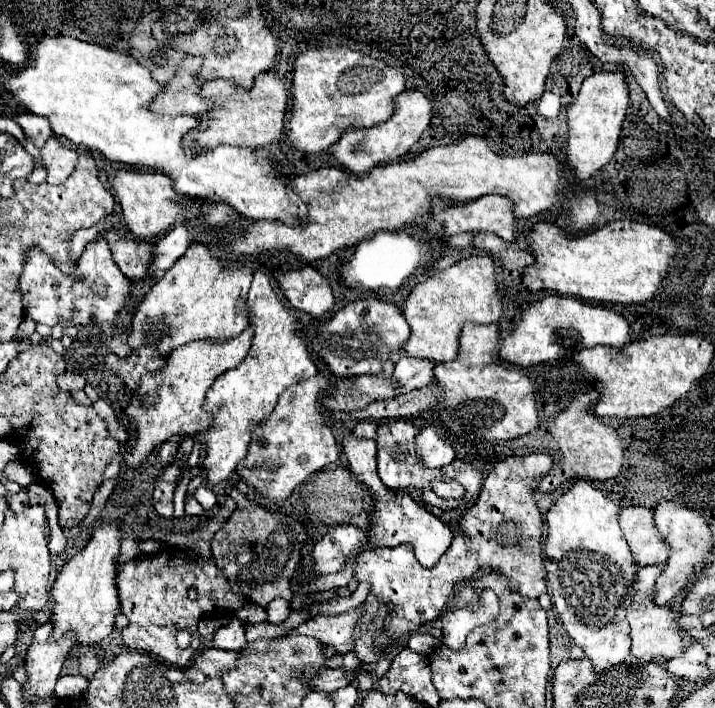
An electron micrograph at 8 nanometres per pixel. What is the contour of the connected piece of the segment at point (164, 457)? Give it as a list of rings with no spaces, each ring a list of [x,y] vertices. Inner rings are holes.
[[[165,442],[165,444],[161,446],[159,454],[161,454],[161,462],[163,462],[163,466],[171,464],[173,458],[175,458],[175,454],[177,454],[177,442]]]

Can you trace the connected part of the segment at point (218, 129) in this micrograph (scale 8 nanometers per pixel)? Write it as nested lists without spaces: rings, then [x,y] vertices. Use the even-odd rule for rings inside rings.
[[[265,72],[257,76],[255,88],[245,90],[233,80],[211,80],[203,86],[205,98],[217,98],[221,100],[221,106],[207,112],[207,120],[201,124],[199,130],[193,130],[185,136],[185,148],[189,142],[193,142],[195,150],[201,148],[213,148],[217,144],[231,144],[231,146],[249,146],[249,148],[261,148],[281,142],[283,136],[283,124],[285,124],[285,106],[287,106],[287,94],[289,86],[285,76]]]

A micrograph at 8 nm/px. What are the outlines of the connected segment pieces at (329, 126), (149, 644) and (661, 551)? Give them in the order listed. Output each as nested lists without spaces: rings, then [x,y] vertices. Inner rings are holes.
[[[347,46],[315,48],[297,56],[293,68],[293,112],[289,142],[303,152],[323,152],[347,128],[369,128],[393,116],[393,100],[405,90],[405,78],[395,68]]]
[[[165,546],[155,554],[143,554],[129,560],[121,566],[121,578],[117,582],[121,594],[121,610],[127,616],[129,624],[123,628],[123,642],[141,654],[149,654],[159,662],[169,666],[187,668],[193,664],[195,654],[199,652],[201,638],[197,632],[197,624],[205,616],[219,618],[223,614],[235,614],[239,608],[247,604],[247,600],[231,590],[229,580],[225,578],[223,570],[215,564],[213,558],[203,558],[195,552],[179,550]],[[193,586],[197,590],[197,598],[189,600],[187,590]],[[177,630],[189,630],[193,642],[187,650],[179,650],[175,644]]]
[[[627,506],[621,510],[621,530],[637,558],[639,566],[665,564],[669,558],[669,544],[653,522],[653,508]]]

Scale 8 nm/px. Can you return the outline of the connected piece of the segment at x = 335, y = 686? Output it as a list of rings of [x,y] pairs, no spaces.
[[[335,668],[335,670],[325,670],[325,674],[317,674],[317,678],[313,680],[313,686],[317,690],[325,690],[325,692],[335,692],[343,686],[347,686],[347,672],[345,668]]]

